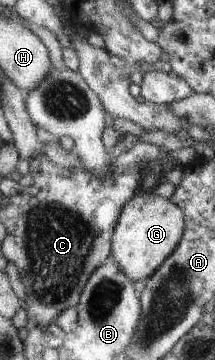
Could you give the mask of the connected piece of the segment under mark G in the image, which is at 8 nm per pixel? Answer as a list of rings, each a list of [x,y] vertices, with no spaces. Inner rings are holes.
[[[139,189],[135,197],[124,205],[115,225],[112,258],[134,282],[149,279],[175,253],[184,238],[185,226],[184,211],[177,203],[173,203],[173,199],[165,199],[154,192],[145,193]]]

